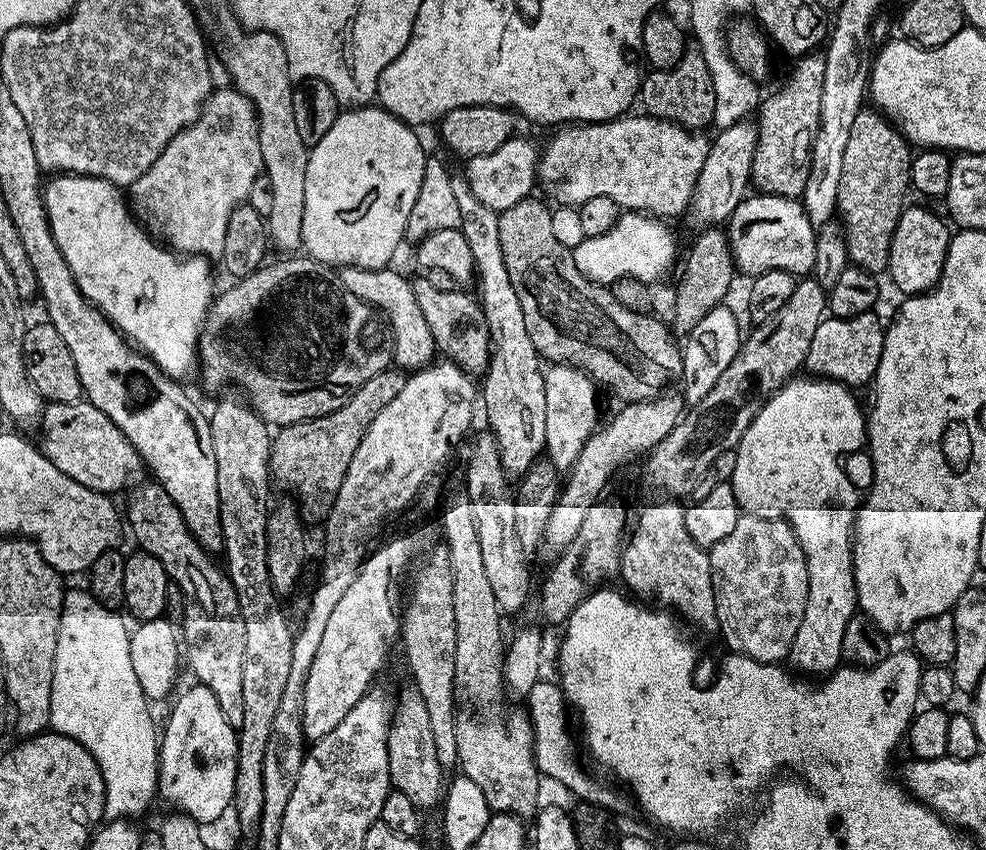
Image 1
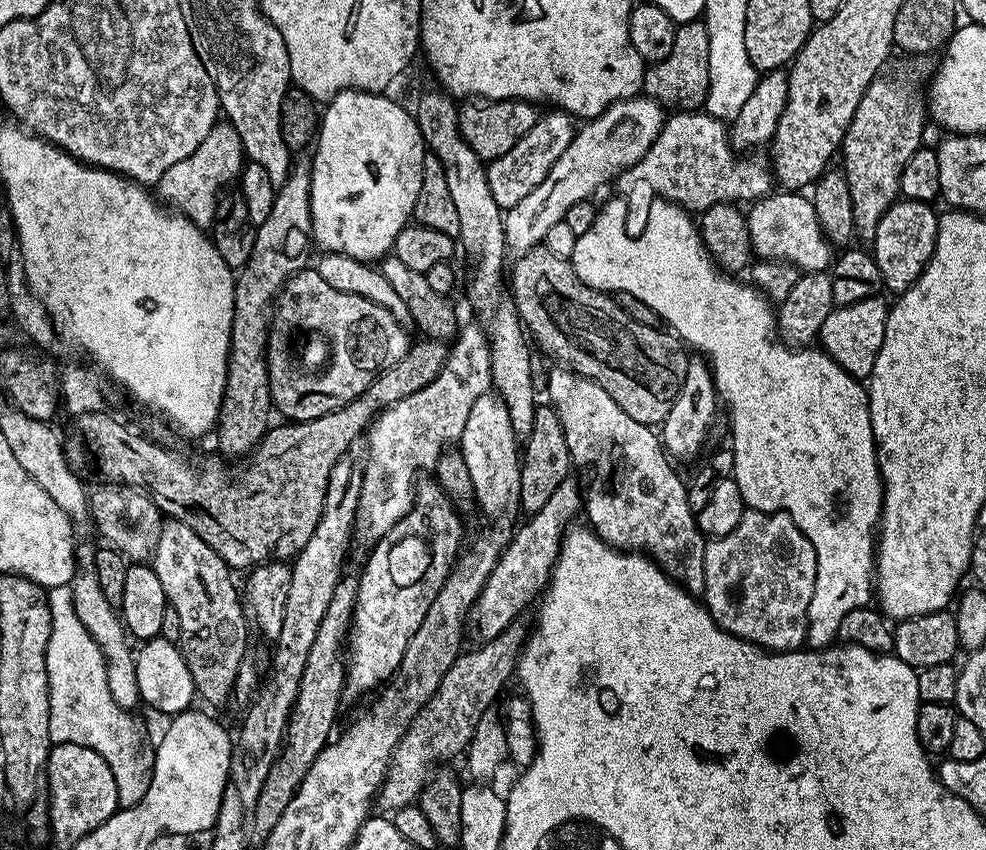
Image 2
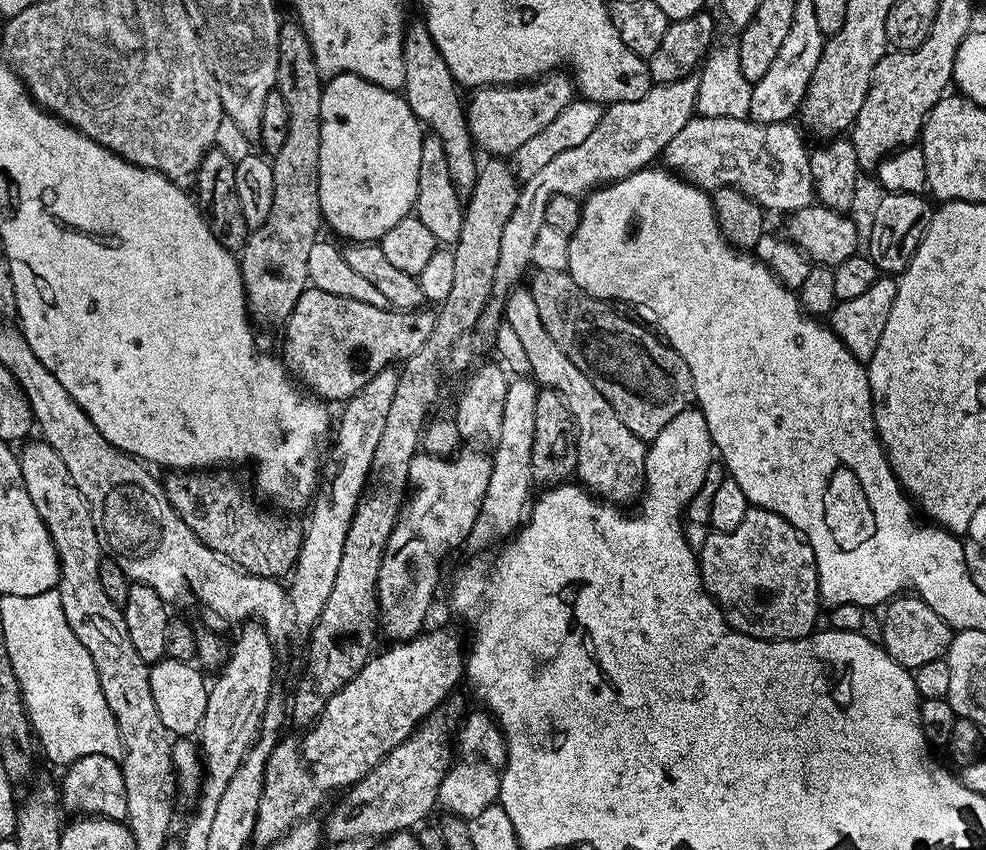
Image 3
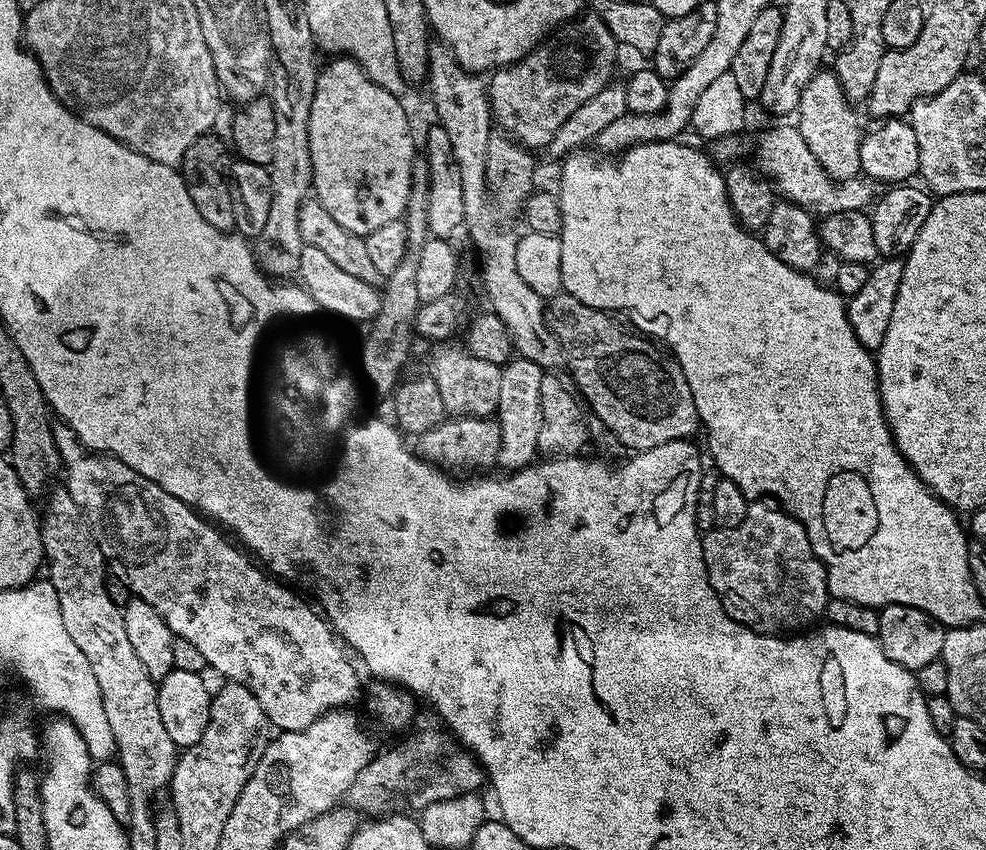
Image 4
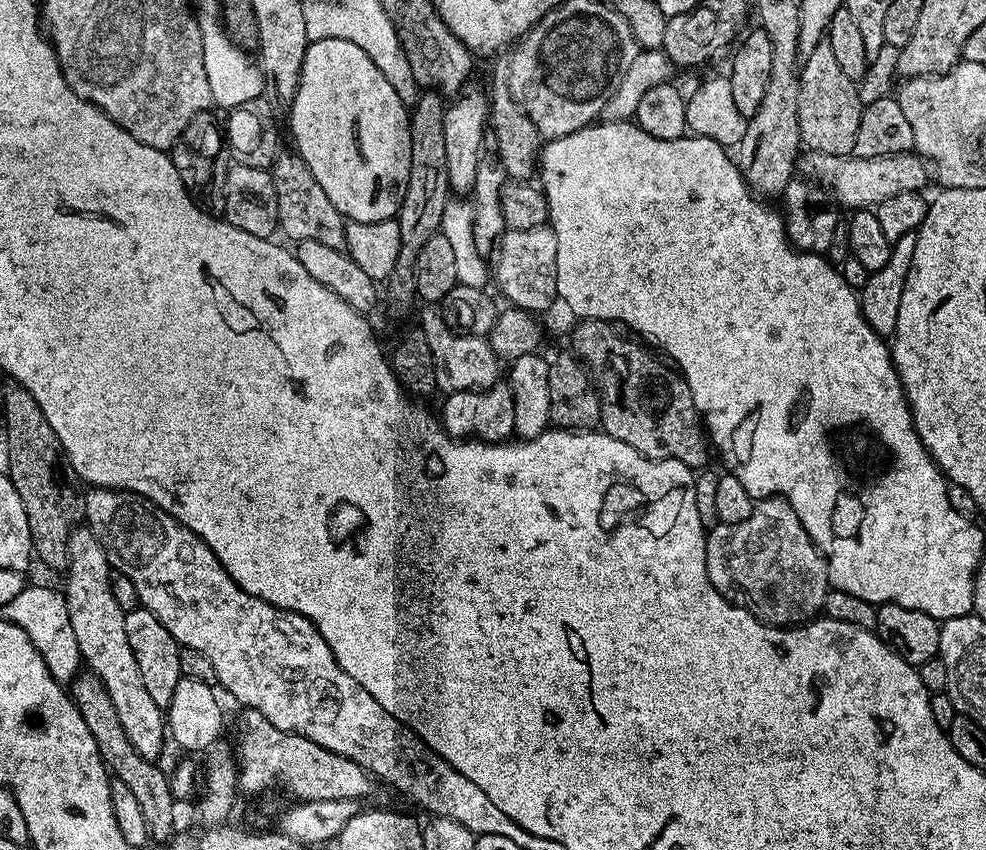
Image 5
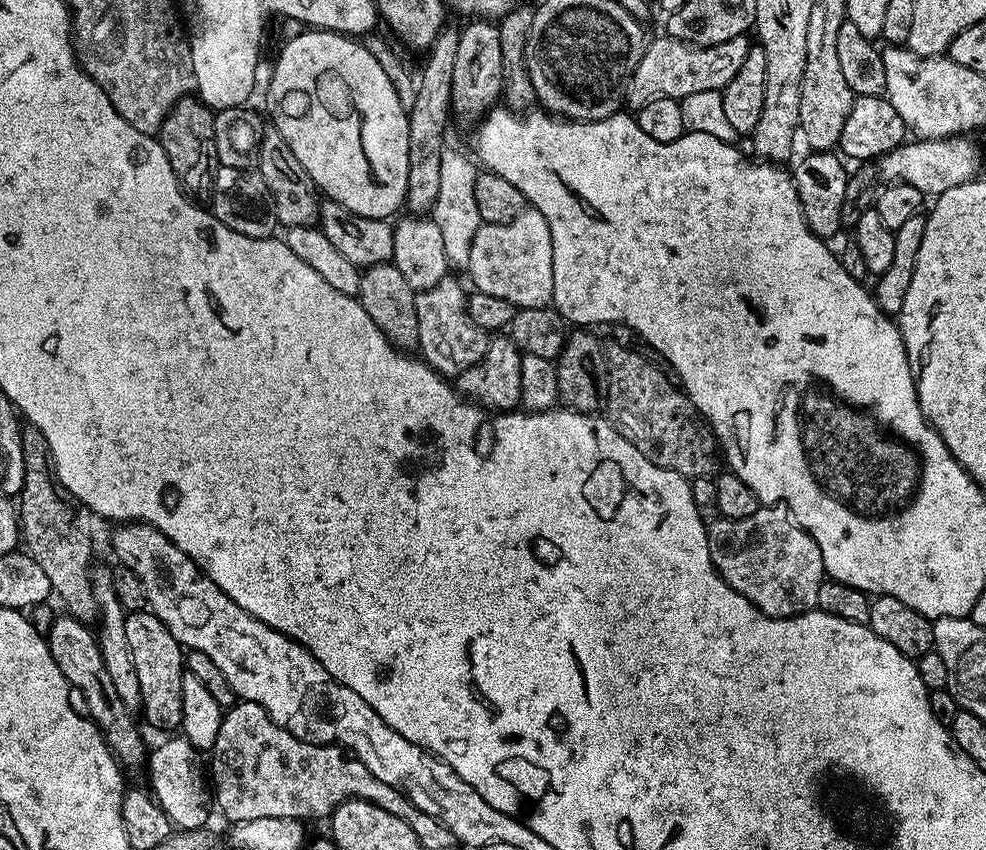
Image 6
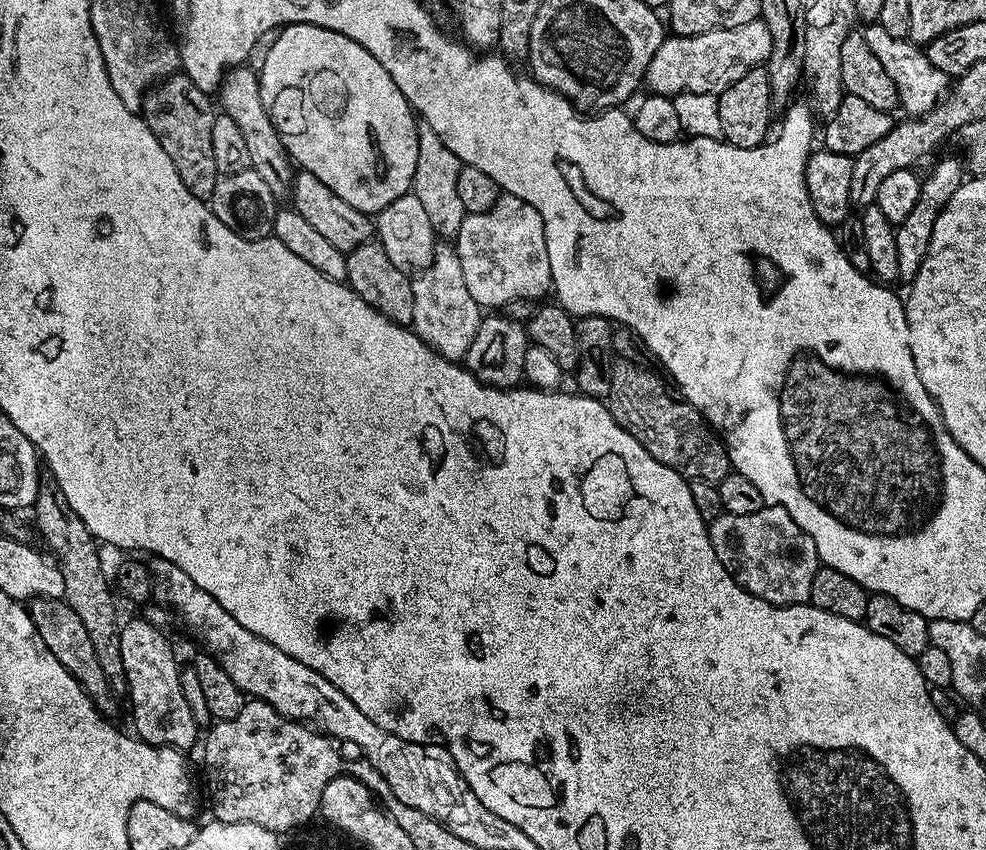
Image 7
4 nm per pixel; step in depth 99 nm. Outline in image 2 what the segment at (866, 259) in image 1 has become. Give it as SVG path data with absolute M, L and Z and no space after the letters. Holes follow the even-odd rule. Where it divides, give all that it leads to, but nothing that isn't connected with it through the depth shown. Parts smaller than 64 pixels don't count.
M908 54L900 59L904 60L893 59L880 75L872 79L866 94L862 94L862 102L858 102L858 110L854 110L854 118L846 130L842 145L842 171L850 182L850 199L854 202L855 235L859 239L861 236L864 242L871 242L878 230L878 222L882 222L882 214L886 214L886 210L890 210L900 196L902 170L925 143L924 123L930 120L926 111L926 85L934 71L933 57L928 54Z

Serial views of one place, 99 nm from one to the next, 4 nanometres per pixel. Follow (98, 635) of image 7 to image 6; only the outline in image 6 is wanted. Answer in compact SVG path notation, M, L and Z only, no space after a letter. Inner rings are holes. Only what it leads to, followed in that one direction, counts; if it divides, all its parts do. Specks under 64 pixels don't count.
M28 426L22 431L22 460L24 462L24 481L18 497L18 515L20 518L20 535L23 547L29 556L38 562L38 567L50 578L53 593L65 604L67 615L82 623L91 625L97 619L98 609L94 590L92 589L92 523L94 517L90 509L81 500L76 500L58 478L54 454L50 442L42 438L42 430Z

